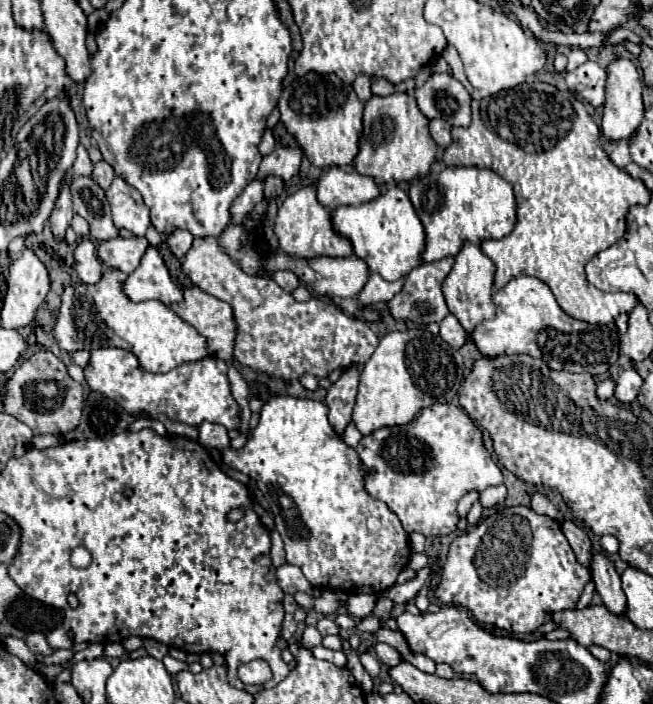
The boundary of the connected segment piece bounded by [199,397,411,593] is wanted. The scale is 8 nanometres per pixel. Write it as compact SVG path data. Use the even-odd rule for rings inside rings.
M271 397L263 409L259 425L253 431L253 437L245 443L243 449L229 449L227 429L215 423L199 425L199 443L203 447L215 447L221 451L223 461L253 477L261 489L269 511L275 517L275 529L283 537L285 555L289 565L301 567L303 575L311 581L313 587L343 593L383 593L395 585L397 575L407 567L411 549L409 535L401 527L399 517L379 499L373 499L365 491L365 473L361 459L353 447L349 447L341 435L335 433L327 419L327 405L311 399L295 397Z

